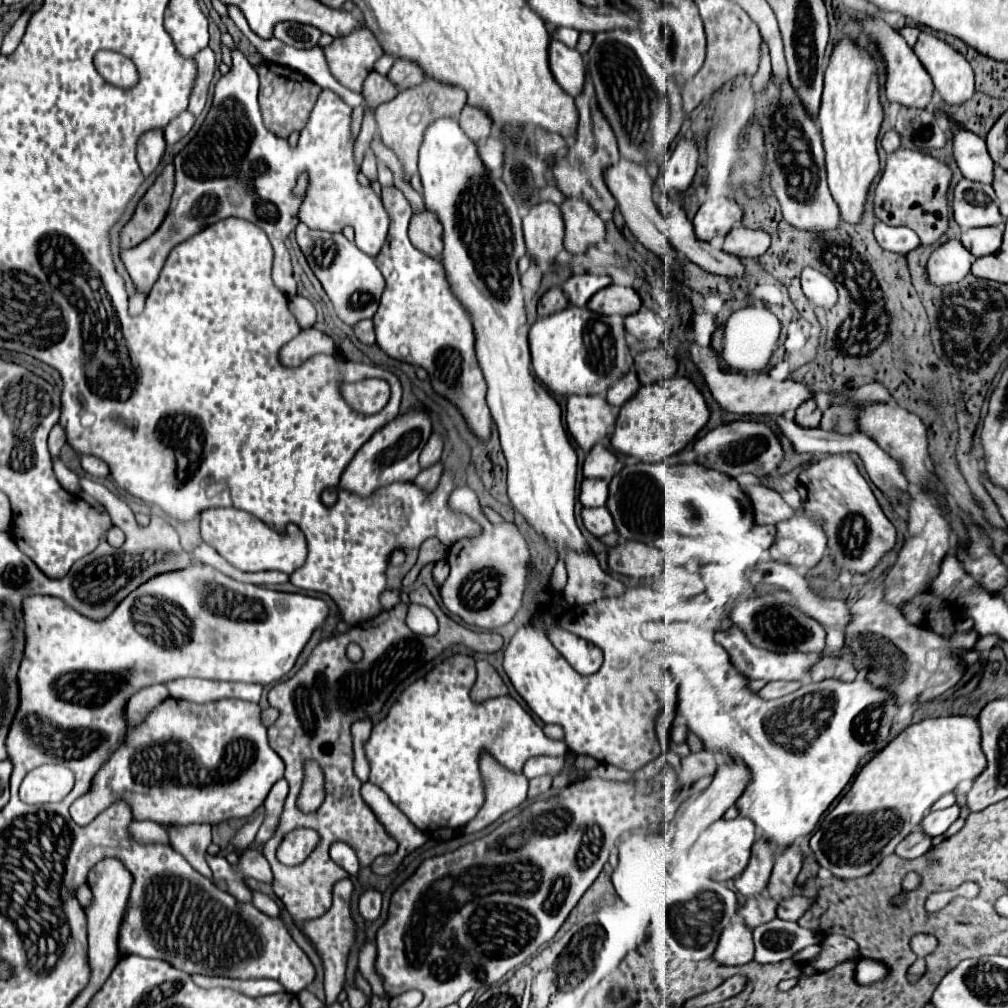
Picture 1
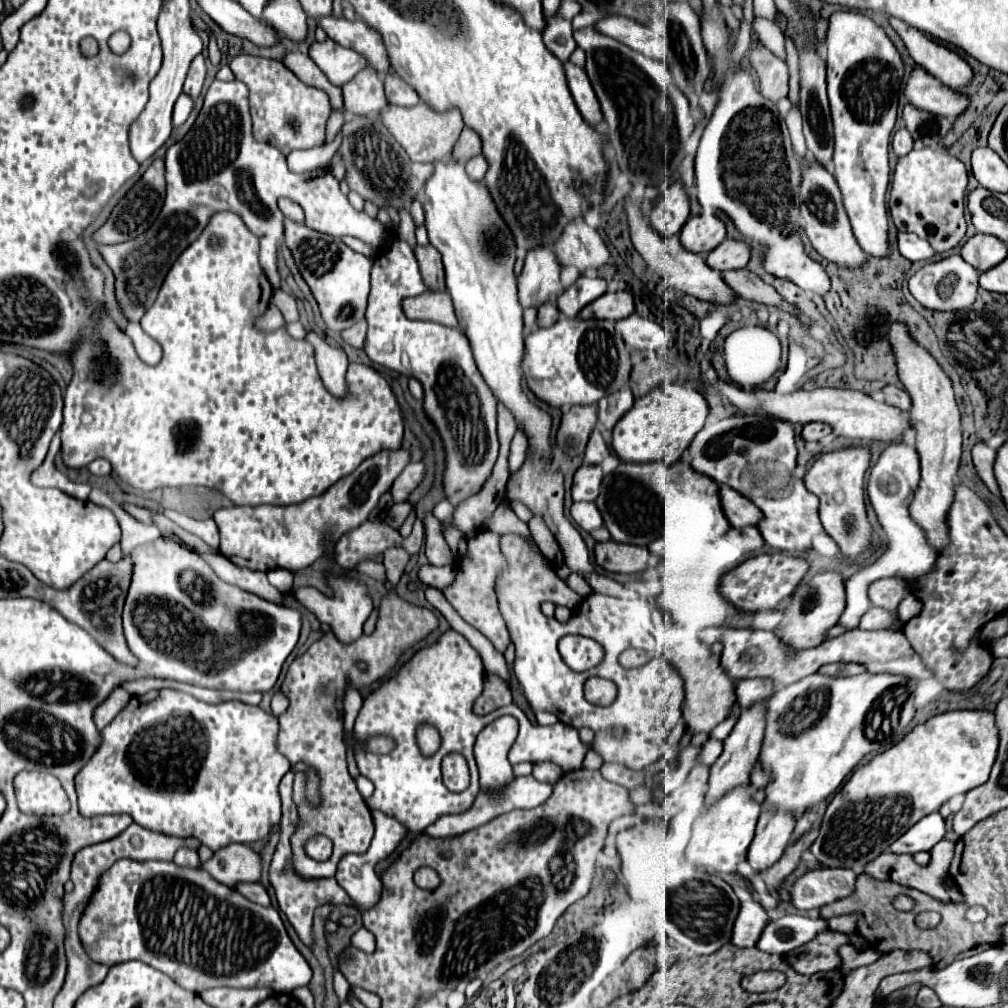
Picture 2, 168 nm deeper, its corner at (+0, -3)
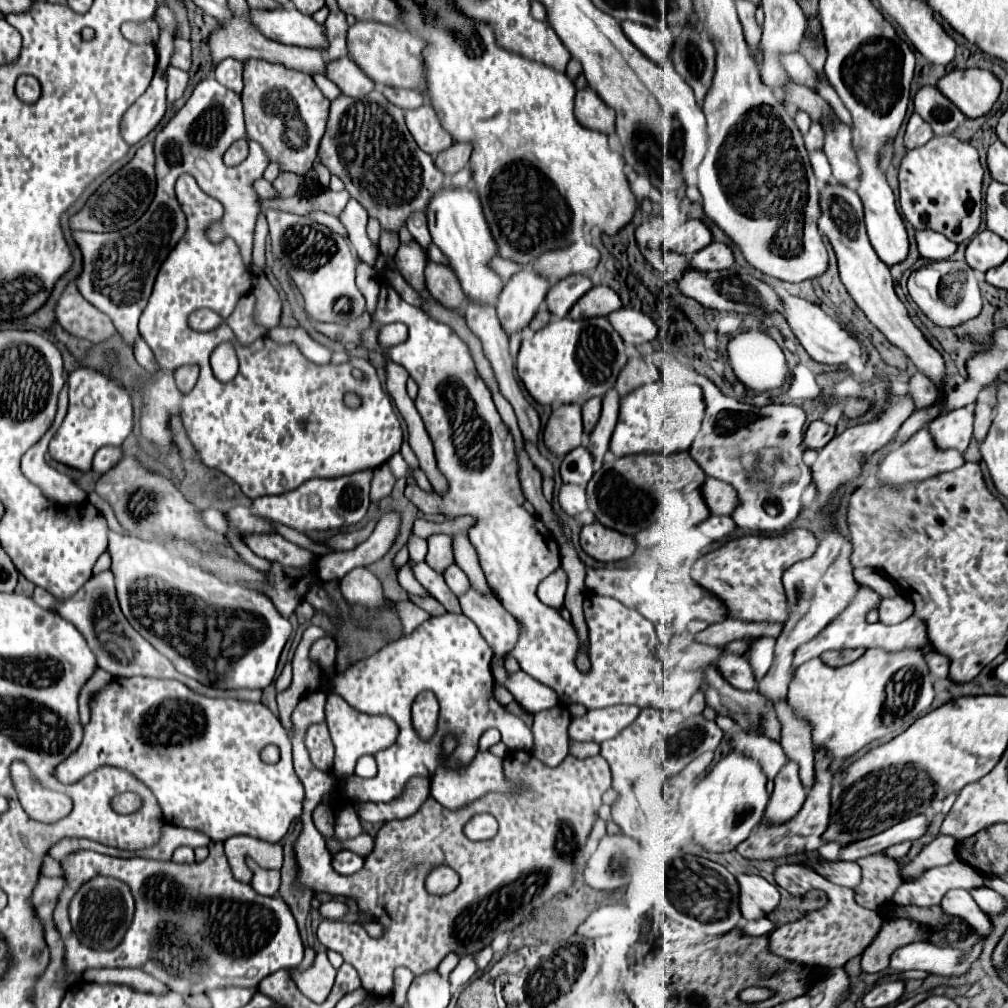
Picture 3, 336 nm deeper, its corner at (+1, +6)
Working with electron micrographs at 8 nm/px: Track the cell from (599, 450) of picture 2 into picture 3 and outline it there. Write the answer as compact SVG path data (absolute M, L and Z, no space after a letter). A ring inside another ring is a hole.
M592 397L586 403L582 403L582 419L584 419L584 433L586 435L594 429L596 421L600 417L600 409L602 409L602 397Z

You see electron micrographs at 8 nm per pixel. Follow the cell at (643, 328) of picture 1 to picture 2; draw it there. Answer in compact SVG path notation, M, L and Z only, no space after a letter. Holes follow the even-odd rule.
M631 314L615 324L615 330L623 336L625 344L635 350L655 350L667 346L667 332L653 320L641 318L639 314Z

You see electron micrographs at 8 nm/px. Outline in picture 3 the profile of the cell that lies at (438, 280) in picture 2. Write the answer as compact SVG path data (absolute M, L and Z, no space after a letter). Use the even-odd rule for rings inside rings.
M426 263L426 287L446 309L462 309L466 303L466 295L462 295L462 287L458 287L458 277L446 265Z

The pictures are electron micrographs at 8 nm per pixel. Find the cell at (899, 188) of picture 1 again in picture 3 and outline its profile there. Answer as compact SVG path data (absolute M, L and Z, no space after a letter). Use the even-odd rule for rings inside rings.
M914 113L904 133L904 145L912 151L904 157L898 173L902 215L914 225L914 229L932 229L956 243L970 241L978 233L984 203L984 169L980 165L980 155L970 143L960 141L954 135L932 137L932 127Z

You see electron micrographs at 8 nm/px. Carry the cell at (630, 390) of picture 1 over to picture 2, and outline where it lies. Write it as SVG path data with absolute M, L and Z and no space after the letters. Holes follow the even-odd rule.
M629 388L613 392L599 400L599 420L607 428L607 434L613 430L617 420L633 406L633 394Z

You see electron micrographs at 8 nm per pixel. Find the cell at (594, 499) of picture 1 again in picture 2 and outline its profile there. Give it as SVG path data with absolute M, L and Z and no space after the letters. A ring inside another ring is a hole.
M581 466L573 480L573 500L575 502L595 502L601 488L601 466Z

